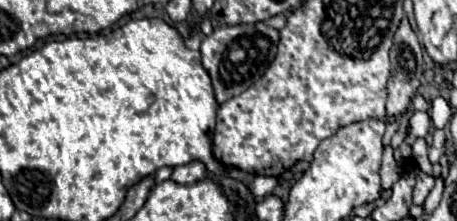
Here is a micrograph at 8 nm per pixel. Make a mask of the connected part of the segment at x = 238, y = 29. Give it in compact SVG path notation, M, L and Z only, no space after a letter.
M267 22L219 26L211 36L205 36L201 42L201 56L205 70L213 80L217 102L225 102L253 86L265 74L265 68L269 68L269 64L275 60L279 40L279 30L271 28Z

